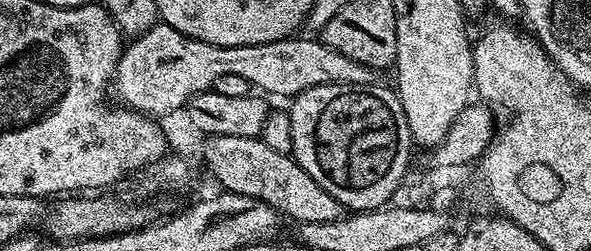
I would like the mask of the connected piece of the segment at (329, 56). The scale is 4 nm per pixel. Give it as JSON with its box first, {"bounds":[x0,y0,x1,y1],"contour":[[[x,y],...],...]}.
{"bounds":[114,22,373,115],"contour":[[[157,22],[156,26],[133,38],[125,46],[120,64],[114,76],[114,91],[125,108],[141,115],[172,115],[183,108],[188,100],[204,91],[212,90],[214,81],[225,73],[246,77],[257,92],[265,96],[301,95],[306,89],[318,85],[366,85],[373,82],[373,68],[354,61],[326,46],[319,38],[296,39],[289,37],[241,47],[219,47],[206,41],[190,39],[168,23]]]}

